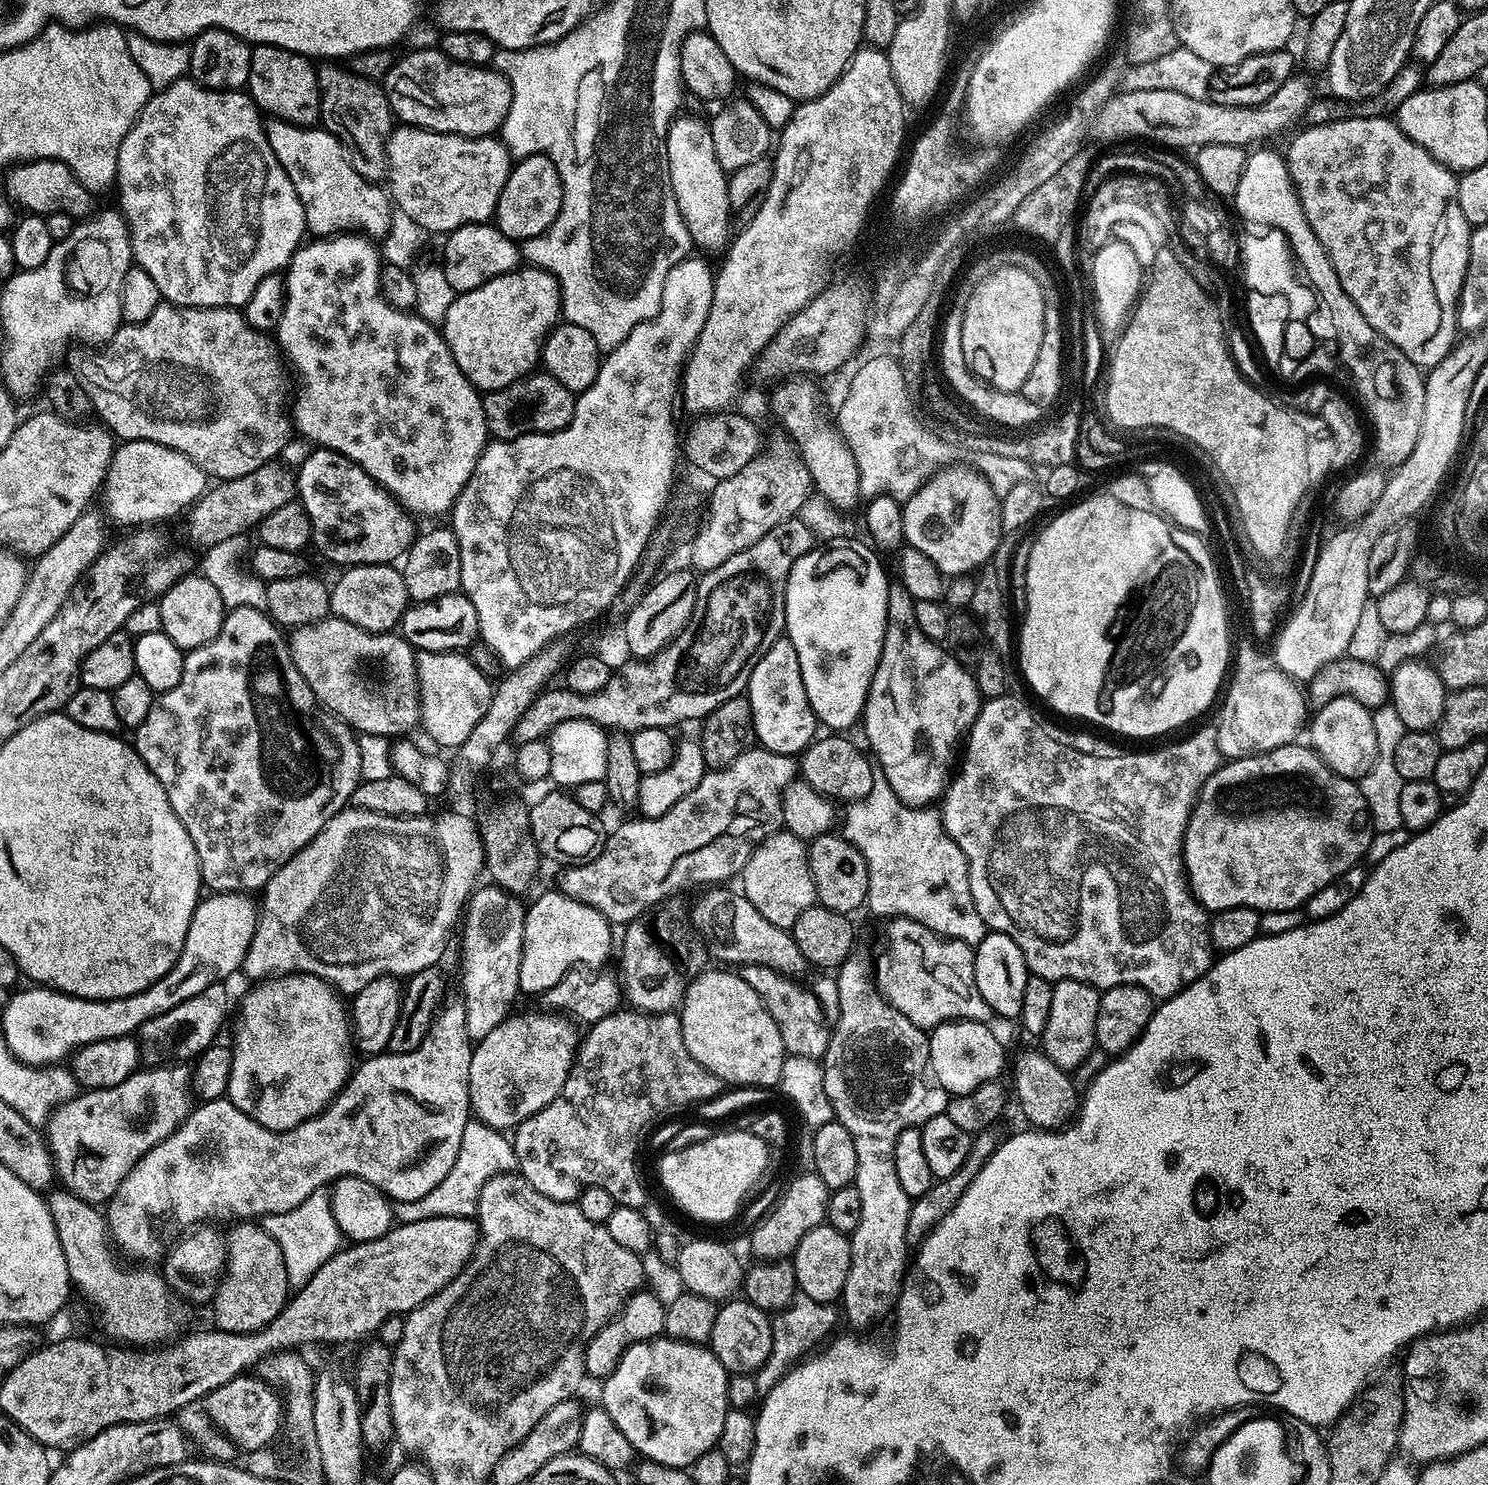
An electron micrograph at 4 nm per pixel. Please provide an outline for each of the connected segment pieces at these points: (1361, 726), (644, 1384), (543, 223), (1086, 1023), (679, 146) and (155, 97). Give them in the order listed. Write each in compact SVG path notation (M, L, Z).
M1339 696L1326 702L1326 706L1315 709L1314 715L1316 717L1313 720L1311 717L1306 728L1306 740L1320 755L1322 762L1326 762L1330 770L1346 777L1347 780L1359 781L1361 777L1366 776L1376 761L1376 755L1379 754L1372 721L1373 709L1362 706L1362 702L1349 696Z
M657 1338L644 1340L630 1346L618 1362L618 1366L602 1382L599 1403L610 1414L614 1426L630 1438L637 1453L643 1459L671 1468L691 1469L692 1464L706 1450L717 1447L722 1434L722 1422L728 1413L728 1378L730 1373L703 1344L687 1344L681 1340Z
M543 154L525 155L513 163L502 186L494 223L502 235L517 242L541 236L554 222L554 218L558 218L563 197L564 183L554 162L550 162L550 158Z
M1058 980L1053 983L1054 998L1050 1002L1050 1018L1046 1018L1046 1030L1039 1037L1044 1043L1042 1054L1054 1062L1054 1066L1075 1070L1096 1048L1096 1019L1101 993L1086 982Z
M677 115L671 127L666 130L668 141L664 147L664 158L668 162L670 186L674 190L678 210L686 222L686 230L693 245L697 249L705 248L708 252L719 253L730 240L728 224L730 225L732 207L728 197L729 173L718 162L709 125L700 121L702 120L697 115Z
M191 78L178 79L168 88L159 89L149 96L144 103L144 109L132 123L132 129L126 134L118 150L114 185L115 191L120 191L118 211L128 224L128 236L132 239L132 259L135 267L146 270L146 274L154 278L154 286L158 286L161 297L167 303L178 304L182 308L243 309L254 294L258 282L262 282L262 278L277 275L281 270L287 269L293 252L301 247L305 239L303 236L306 236L304 203L294 190L294 182L290 182L286 170L282 170L274 150L270 150L270 142L268 135L264 133L264 126L262 113L247 91L219 92L213 88L203 88Z

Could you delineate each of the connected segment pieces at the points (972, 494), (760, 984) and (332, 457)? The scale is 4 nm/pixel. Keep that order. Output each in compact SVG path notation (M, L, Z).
M961 462L951 466L941 467L924 480L919 490L908 500L903 501L904 510L904 539L907 547L922 550L930 562L945 577L951 578L964 573L975 573L993 559L996 547L1000 544L1002 529L1000 527L1000 501L1001 497L994 494L990 482L975 467L968 468Z
M745 964L739 969L738 975L762 998L770 1018L778 1026L778 1034L782 1034L782 1046L788 1056L802 1056L811 1060L820 1060L828 1049L830 1026L824 1020L822 1006L818 1002L815 991L803 988L803 983L789 976L784 976L764 965Z
M316 446L298 468L296 491L312 527L311 543L339 566L399 561L418 535L409 510L341 452Z

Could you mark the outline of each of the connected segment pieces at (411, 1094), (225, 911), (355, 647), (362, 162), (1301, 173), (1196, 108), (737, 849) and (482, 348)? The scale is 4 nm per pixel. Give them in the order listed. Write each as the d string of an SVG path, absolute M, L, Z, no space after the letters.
M463 1003L450 1004L440 1010L436 1019L432 1021L430 1030L422 1038L422 1042L417 1048L409 1052L389 1051L387 1054L372 1054L364 1058L361 1064L359 1061L345 1082L344 1088L328 1107L324 1108L314 1118L304 1120L298 1126L294 1126L285 1132L275 1132L258 1122L254 1122L254 1118L242 1114L242 1110L238 1110L238 1106L234 1106L232 1101L227 1098L197 1103L189 1111L185 1120L166 1139L158 1142L158 1146L154 1146L136 1163L134 1170L130 1170L130 1174L126 1174L122 1186L118 1186L118 1190L112 1195L112 1199L107 1201L106 1223L111 1243L115 1247L117 1244L126 1255L133 1256L136 1260L157 1259L156 1261L159 1261L181 1236L205 1222L228 1219L232 1222L248 1222L253 1218L286 1214L286 1210L294 1210L294 1206L298 1206L306 1198L317 1195L323 1184L325 1186L331 1185L333 1182L341 1180L343 1176L357 1176L366 1182L370 1182L392 1202L401 1200L402 1202L412 1203L426 1197L443 1179L447 1178L451 1167L454 1166L455 1159L458 1158L459 1146L462 1144L463 1130L465 1130L470 1119L468 1079L470 1078L470 1058L474 1044L467 1036L466 1014L464 1013Z
M243 892L205 895L190 918L190 930L178 962L158 982L138 994L113 1000L83 1000L43 986L28 986L25 992L13 991L4 1008L3 1043L27 1064L56 1066L63 1056L71 1057L84 1044L139 1033L141 1024L150 1018L174 1010L178 1002L194 998L194 994L202 994L212 984L227 981L227 976L241 971L246 950L256 933L258 904L252 899Z
M329 615L327 620L291 629L288 649L317 701L357 733L400 738L420 724L416 652L403 636L367 632Z
M324 62L317 67L316 77L320 83L319 123L325 132L338 138L348 160L367 180L380 182L388 171L388 136L394 127L392 107L383 87L375 79L360 76L336 62Z
M1352 114L1343 120L1335 120L1329 124L1313 124L1305 129L1305 132L1298 133L1289 142L1286 159L1292 185L1295 186L1298 198L1302 202L1302 210L1306 214L1306 222L1310 222L1310 230L1318 234L1318 242L1322 242L1326 254L1330 254L1330 262L1334 262L1334 274L1338 274L1338 282L1342 282L1342 290L1346 290L1346 294L1354 298L1354 306L1358 306L1358 310L1366 314L1366 322L1370 322L1370 326L1374 326L1374 330L1378 330L1382 338L1394 342L1394 346L1398 346L1398 350L1402 350L1402 354L1406 354L1410 362L1414 362L1421 370L1431 370L1446 358L1446 354L1452 351L1457 343L1456 305L1460 303L1460 291L1462 282L1466 278L1466 266L1470 258L1472 228L1462 214L1462 206L1458 206L1457 173L1444 164L1439 164L1429 152L1422 150L1422 146L1411 140L1400 129L1395 119L1387 115Z
M1298 74L1292 75L1285 84L1278 86L1278 90L1274 94L1270 94L1270 98L1266 98L1266 102L1262 102L1256 108L1242 106L1227 108L1207 98L1199 100L1198 98L1186 98L1186 94L1173 94L1173 96L1170 96L1170 104L1172 104L1172 118L1170 118L1170 122L1172 122L1172 126L1176 126L1176 128L1172 128L1176 132L1150 132L1152 134L1151 143L1156 146L1163 146L1168 150L1178 150L1174 148L1189 148L1189 150L1192 150L1207 144L1229 144L1239 148L1244 148L1252 143L1252 145L1255 145L1257 142L1260 142L1255 142L1255 140L1260 140L1263 136L1268 136L1271 132L1276 132L1279 128L1286 127L1287 124L1292 123L1299 116L1301 119L1307 113L1308 106L1314 99L1314 93L1312 93L1311 86L1299 76Z
M753 746L743 752L730 766L705 771L702 782L666 814L658 818L635 818L620 824L607 833L604 849L598 858L585 864L565 867L560 876L558 891L598 910L613 926L627 925L629 920L641 916L661 900L669 899L684 883L716 886L728 882L732 875L743 873L750 854L766 837L781 831L782 798L786 786L798 776L798 764L793 757L774 754L770 750Z
M517 266L514 271L474 290L459 293L450 310L446 310L442 335L450 346L450 354L454 354L454 362L458 362L462 374L466 374L470 383L481 393L493 392L524 379L541 363L544 342L561 316L560 283L552 277L552 273L535 266Z

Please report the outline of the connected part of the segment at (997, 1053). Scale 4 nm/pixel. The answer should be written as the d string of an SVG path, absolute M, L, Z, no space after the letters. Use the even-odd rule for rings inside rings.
M950 1020L931 1029L929 1068L936 1081L952 1096L970 1094L991 1080L1000 1080L1004 1068L1004 1048L1000 1040L988 1029L987 1023L978 1020Z

